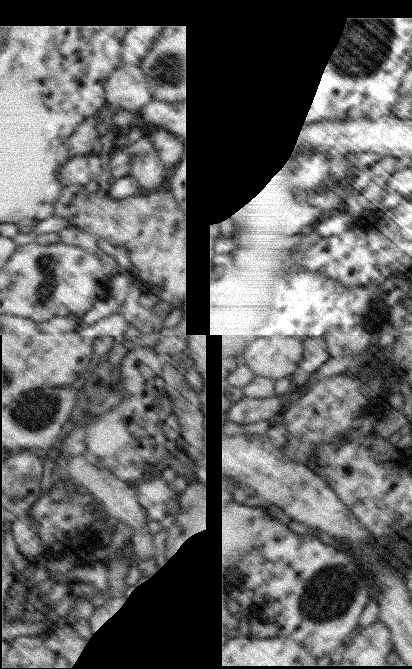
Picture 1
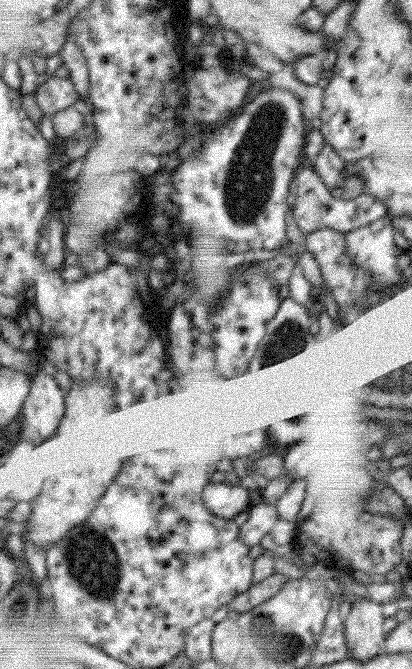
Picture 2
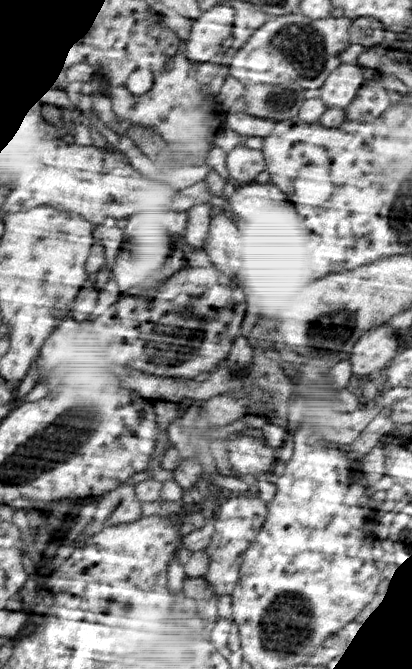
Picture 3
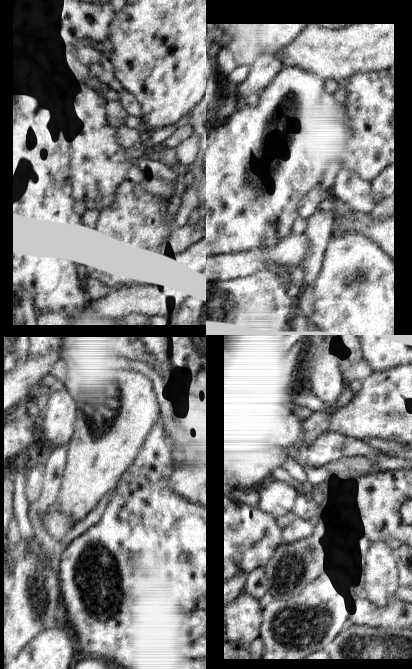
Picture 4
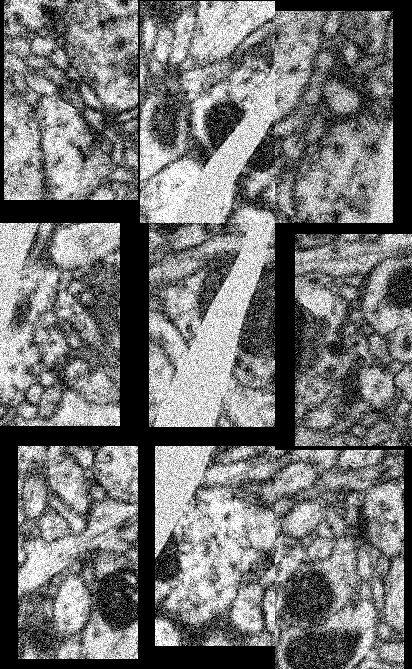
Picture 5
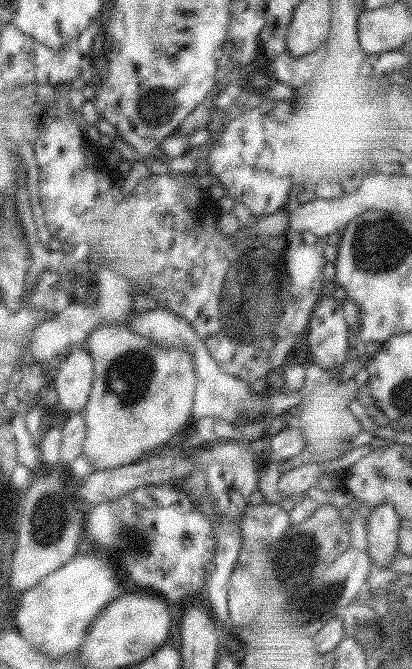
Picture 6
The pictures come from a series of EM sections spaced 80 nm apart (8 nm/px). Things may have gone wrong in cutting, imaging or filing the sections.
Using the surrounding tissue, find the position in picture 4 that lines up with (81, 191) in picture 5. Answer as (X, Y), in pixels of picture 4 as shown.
(107, 185)

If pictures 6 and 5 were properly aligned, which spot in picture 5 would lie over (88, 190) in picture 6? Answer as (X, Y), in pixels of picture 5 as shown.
(88, 155)

